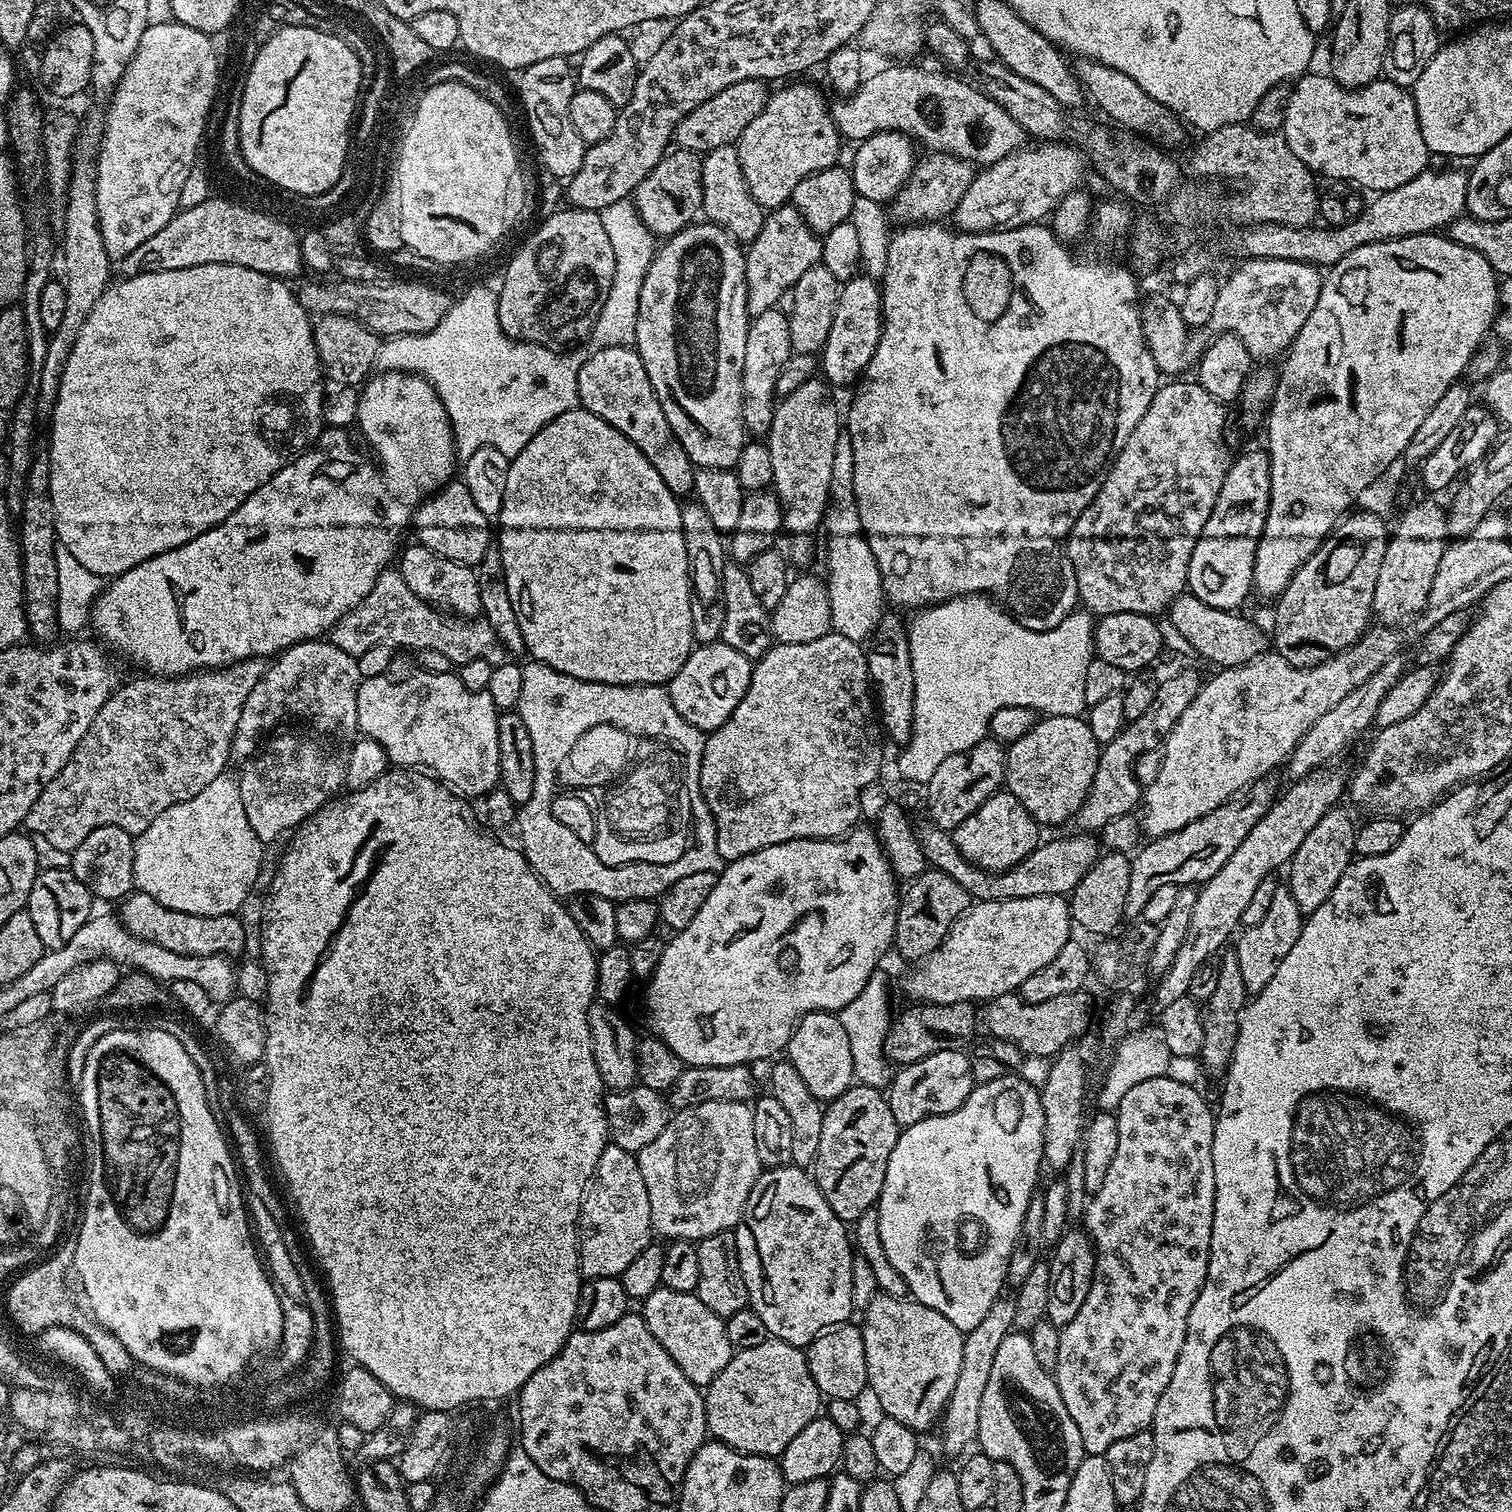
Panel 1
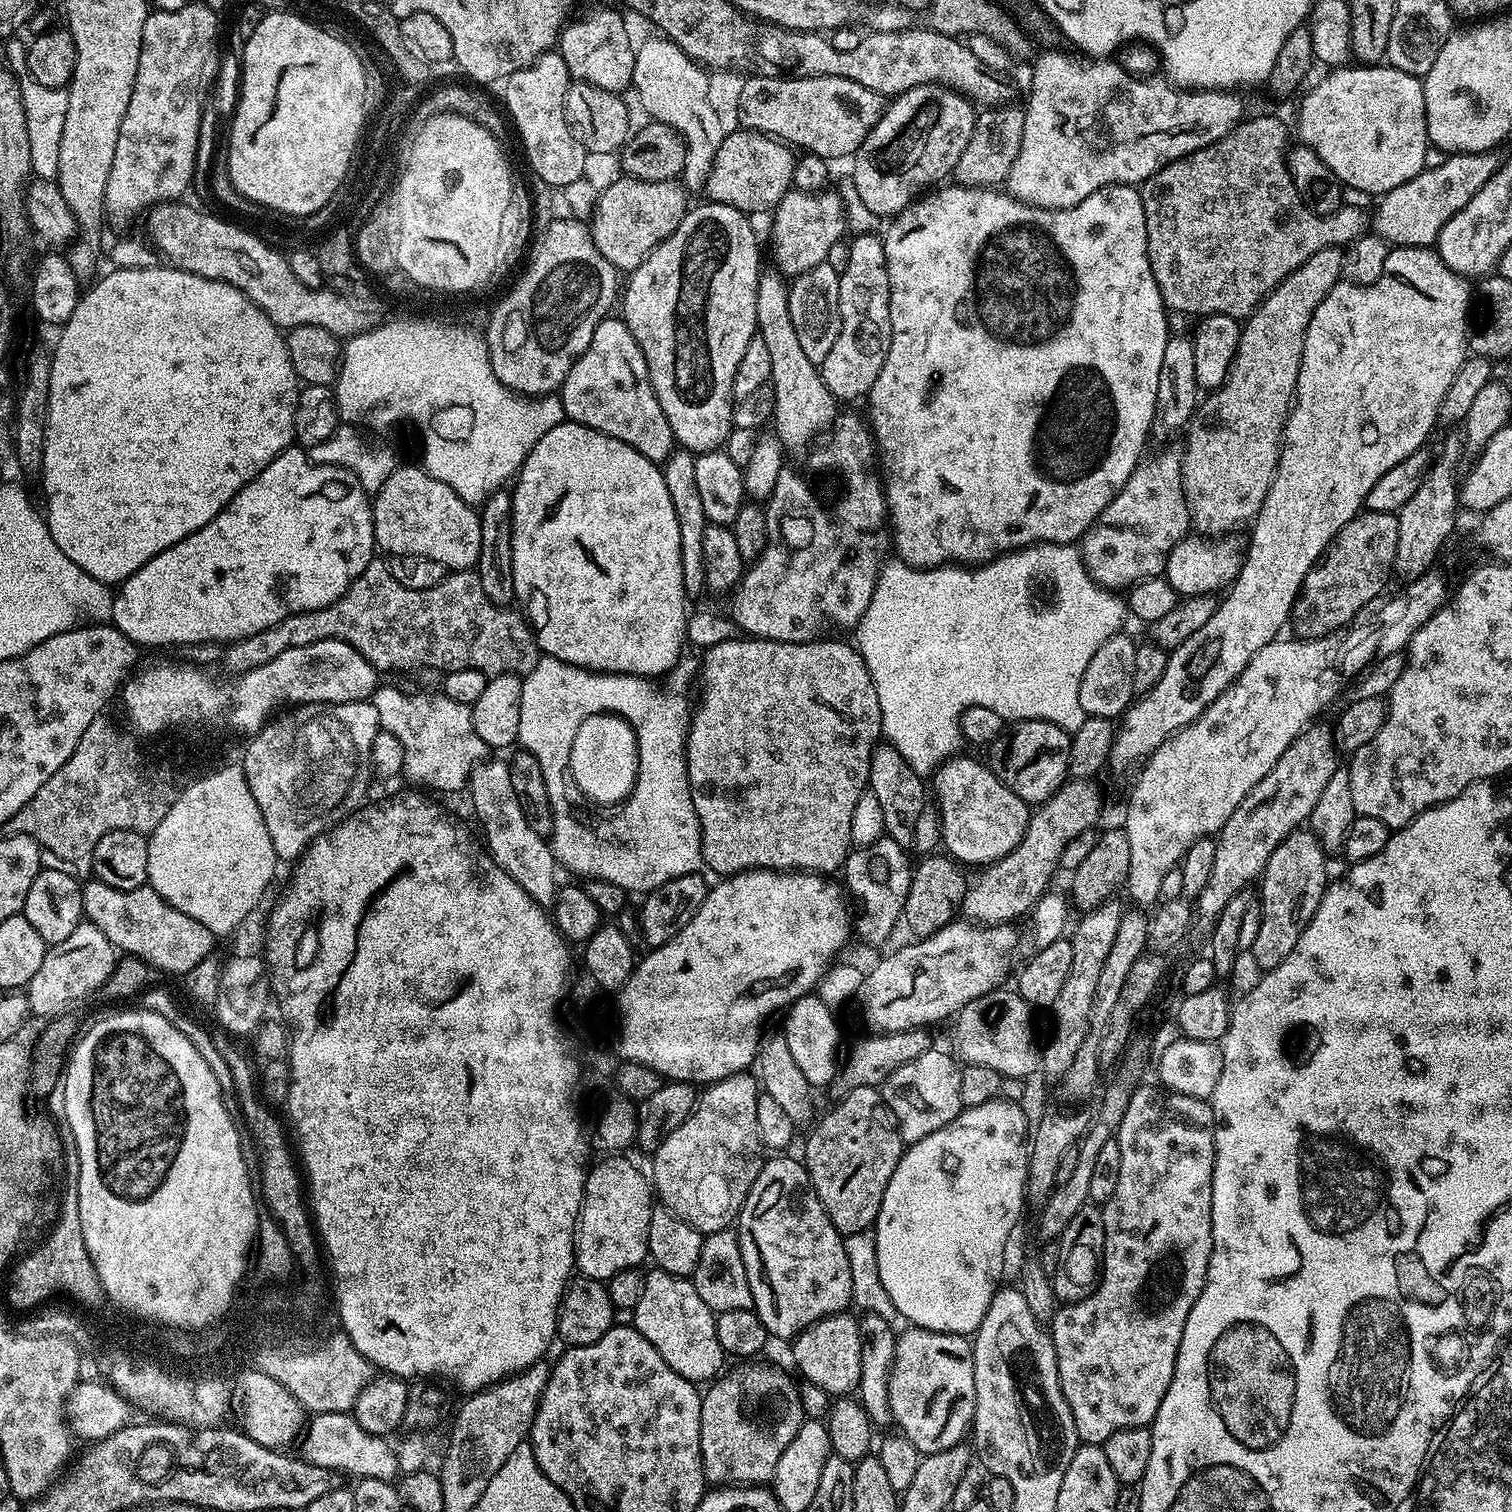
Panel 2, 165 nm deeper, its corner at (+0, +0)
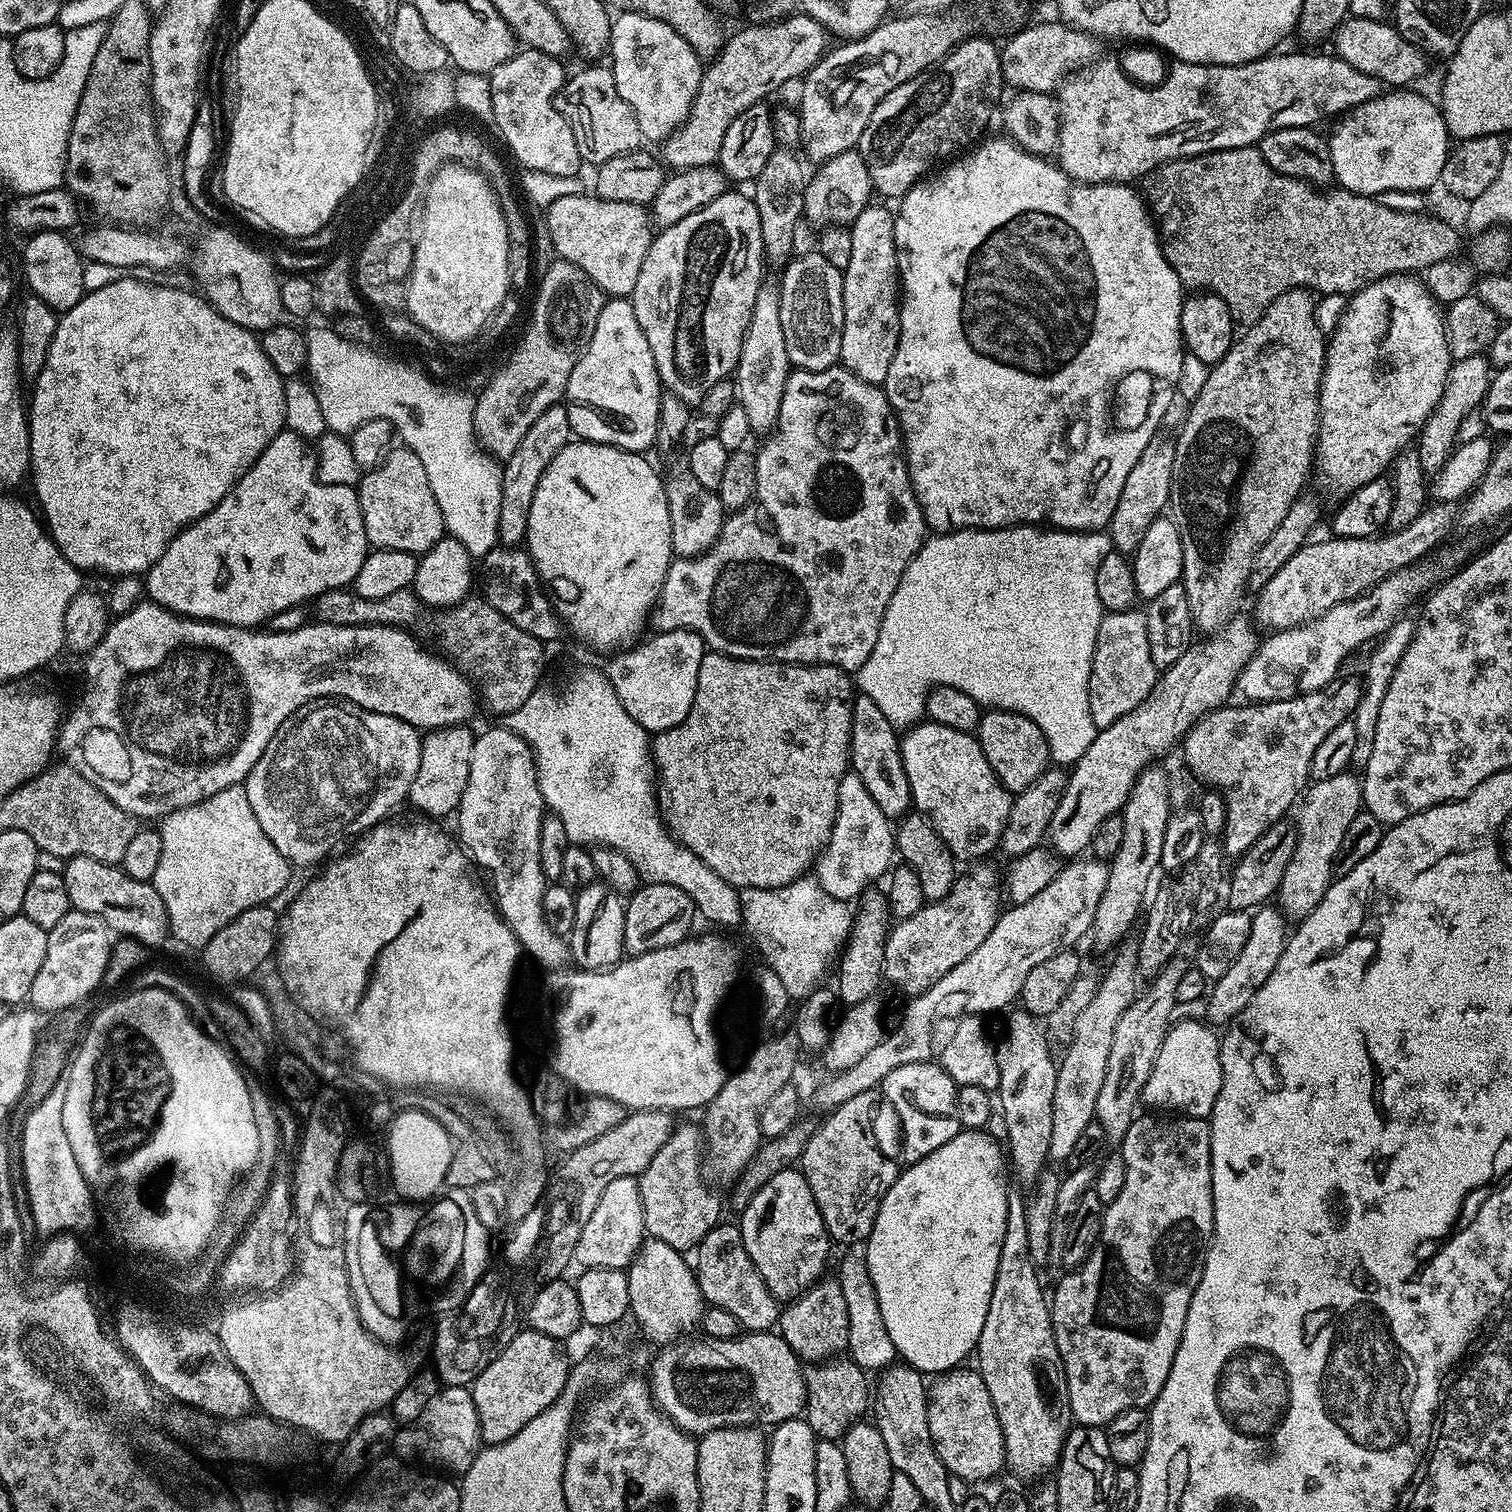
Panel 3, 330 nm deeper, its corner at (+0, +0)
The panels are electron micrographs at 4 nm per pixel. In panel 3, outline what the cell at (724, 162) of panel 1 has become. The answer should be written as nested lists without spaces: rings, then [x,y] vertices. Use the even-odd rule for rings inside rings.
[[[620,12],[612,22],[610,67],[614,86],[634,110],[638,130],[645,141],[668,139],[692,110],[702,75],[702,60],[696,51],[666,22],[637,12]]]

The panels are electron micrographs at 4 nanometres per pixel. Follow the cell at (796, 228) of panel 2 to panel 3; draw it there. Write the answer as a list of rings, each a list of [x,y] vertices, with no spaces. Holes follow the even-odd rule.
[[[859,151],[843,152],[834,158],[823,161],[816,173],[811,173],[810,179],[804,186],[804,214],[803,219],[808,220],[816,227],[816,230],[828,228],[839,228],[841,226],[850,226],[862,214],[862,210],[869,207],[871,196],[874,196],[872,179],[866,170],[866,162],[860,157]]]

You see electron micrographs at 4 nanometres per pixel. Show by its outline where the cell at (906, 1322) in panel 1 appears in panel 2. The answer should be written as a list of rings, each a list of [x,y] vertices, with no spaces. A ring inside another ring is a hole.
[[[915,1326],[905,1327],[905,1332],[901,1331],[896,1338],[896,1360],[892,1363],[892,1377],[888,1380],[888,1389],[890,1390],[890,1408],[892,1410],[892,1418],[895,1424],[895,1427],[906,1437],[906,1439],[916,1447],[921,1454],[927,1454],[930,1452],[941,1452],[942,1450],[950,1450],[956,1444],[961,1443],[969,1435],[970,1429],[976,1419],[976,1391],[974,1390],[974,1358],[972,1357],[972,1340],[968,1336],[959,1336],[958,1334],[950,1334],[949,1332],[931,1332],[925,1328],[917,1328]]]

